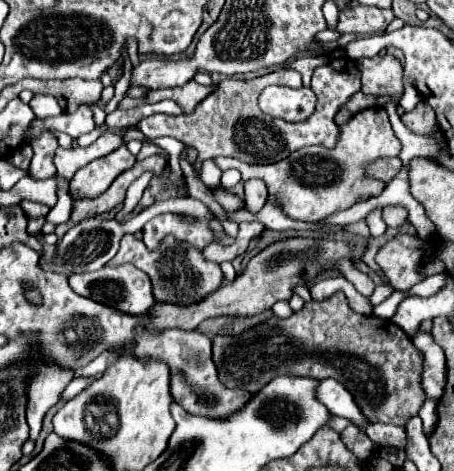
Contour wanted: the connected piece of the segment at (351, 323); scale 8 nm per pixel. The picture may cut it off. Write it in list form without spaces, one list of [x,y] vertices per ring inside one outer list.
[[[343,292],[333,294],[323,302],[307,302],[299,312],[293,312],[285,320],[271,316],[239,336],[215,336],[213,362],[225,386],[247,390],[251,394],[283,374],[317,380],[337,378],[337,382],[355,396],[369,422],[405,426],[425,402],[425,392],[421,388],[423,358],[411,338],[391,320],[353,312]]]

